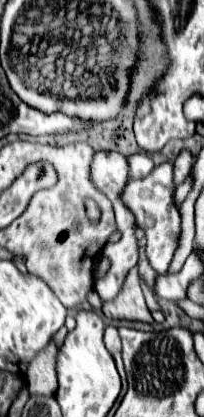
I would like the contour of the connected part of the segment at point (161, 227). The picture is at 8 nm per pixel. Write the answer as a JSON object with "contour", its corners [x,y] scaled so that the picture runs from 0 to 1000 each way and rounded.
{"contour":[[[848,386],[789,391],[711,429],[632,434],[632,444],[613,448],[613,463],[603,463],[603,482],[632,501],[652,501],[662,520],[672,520],[672,540],[711,554],[711,604],[740,640],[779,659],[819,655],[848,607],[877,592],[877,568],[887,568],[887,511],[877,511],[877,492],[858,487]]]}

